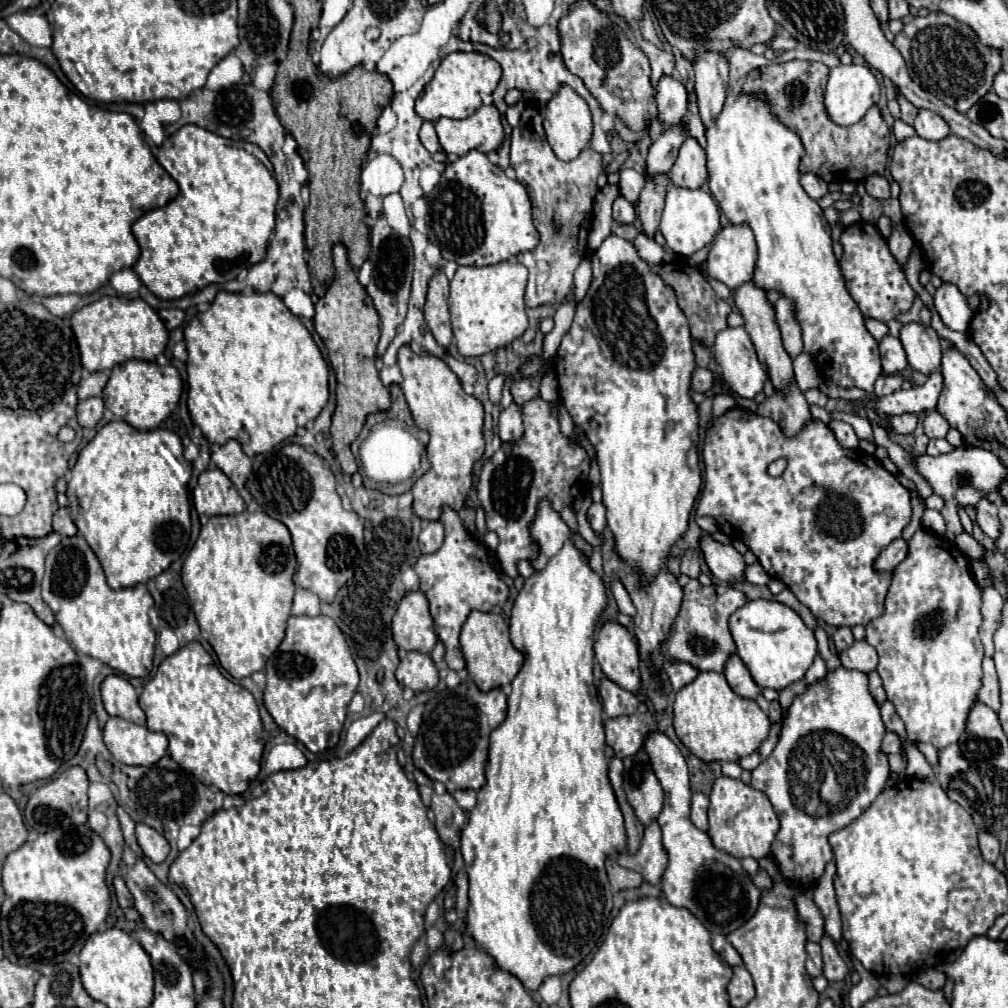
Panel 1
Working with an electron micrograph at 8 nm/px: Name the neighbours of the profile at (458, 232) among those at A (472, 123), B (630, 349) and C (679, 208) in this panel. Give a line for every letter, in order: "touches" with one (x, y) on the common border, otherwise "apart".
A: touches (468, 152)
B: apart
C: apart

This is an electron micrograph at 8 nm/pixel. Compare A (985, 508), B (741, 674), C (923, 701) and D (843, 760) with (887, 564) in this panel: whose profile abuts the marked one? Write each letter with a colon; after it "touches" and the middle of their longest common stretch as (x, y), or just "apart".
A: apart
B: apart
C: touches (904, 557)
D: apart

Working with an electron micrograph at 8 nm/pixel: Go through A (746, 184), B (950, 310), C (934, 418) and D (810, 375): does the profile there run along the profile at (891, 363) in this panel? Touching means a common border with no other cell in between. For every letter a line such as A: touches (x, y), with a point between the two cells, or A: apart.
A: touches (880, 358)
B: apart
C: apart
D: apart

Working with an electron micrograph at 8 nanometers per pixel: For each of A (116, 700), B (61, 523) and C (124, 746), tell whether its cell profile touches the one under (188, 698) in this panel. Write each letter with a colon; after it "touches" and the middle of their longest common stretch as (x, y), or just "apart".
A: touches (141, 708)
B: apart
C: touches (160, 732)

